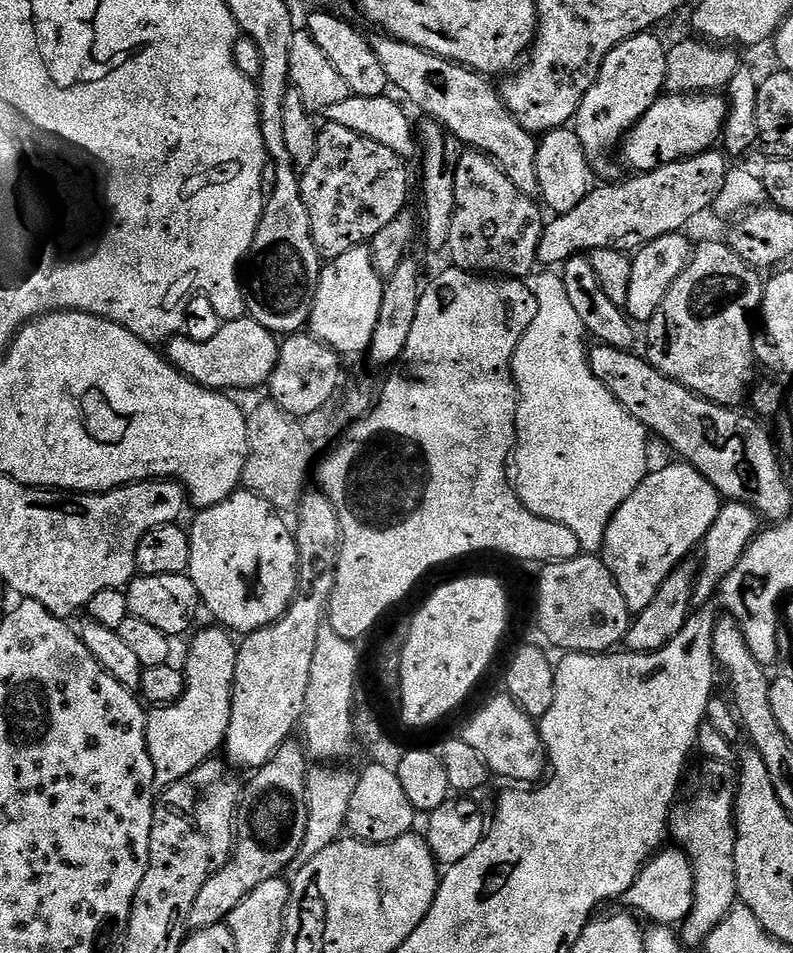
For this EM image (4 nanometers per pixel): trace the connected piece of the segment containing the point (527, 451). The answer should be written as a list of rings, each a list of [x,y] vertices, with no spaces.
[[[556,270],[540,271],[537,271],[530,280],[532,293],[538,302],[538,314],[534,314],[534,322],[530,322],[526,334],[522,334],[512,359],[512,381],[516,383],[516,395],[518,397],[516,405],[516,446],[514,449],[514,487],[516,497],[526,506],[526,510],[538,514],[538,518],[558,522],[558,526],[566,526],[566,530],[571,530],[578,537],[580,547],[585,553],[596,554],[604,547],[604,535],[610,518],[616,513],[618,506],[622,506],[622,502],[626,502],[626,498],[649,474],[648,440],[650,441],[650,433],[642,422],[638,422],[638,418],[634,418],[625,410],[622,402],[618,402],[618,398],[614,398],[614,394],[610,394],[610,390],[606,390],[606,386],[602,386],[602,382],[598,382],[598,378],[594,378],[594,374],[588,365],[589,349],[584,348],[586,333],[582,326],[582,318],[578,318],[578,313],[574,310],[574,305],[570,303],[570,298],[566,294],[563,275]]]

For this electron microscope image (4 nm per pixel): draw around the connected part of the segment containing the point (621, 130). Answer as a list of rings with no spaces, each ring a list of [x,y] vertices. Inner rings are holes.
[[[653,34],[631,36],[622,42],[602,62],[598,78],[582,98],[574,117],[574,131],[588,154],[593,173],[600,174],[608,168],[608,151],[625,139],[626,133],[659,100],[666,85],[666,44]]]

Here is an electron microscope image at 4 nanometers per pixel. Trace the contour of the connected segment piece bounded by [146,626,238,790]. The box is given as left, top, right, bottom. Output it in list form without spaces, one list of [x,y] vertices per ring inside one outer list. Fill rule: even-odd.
[[[211,627],[202,629],[188,648],[188,657],[185,658],[184,664],[182,663],[184,693],[173,704],[161,704],[148,712],[146,746],[154,768],[155,787],[160,790],[169,788],[174,782],[178,782],[178,778],[186,778],[190,770],[198,770],[198,766],[213,759],[224,747],[226,730],[230,726],[230,706],[238,644],[237,641],[232,641],[235,639],[223,627]]]

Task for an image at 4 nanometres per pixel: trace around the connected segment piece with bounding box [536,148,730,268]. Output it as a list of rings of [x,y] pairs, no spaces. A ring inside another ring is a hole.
[[[711,148],[618,184],[597,185],[573,210],[545,223],[537,261],[550,268],[594,249],[632,252],[662,234],[683,231],[690,220],[715,205],[729,167],[727,157]]]

